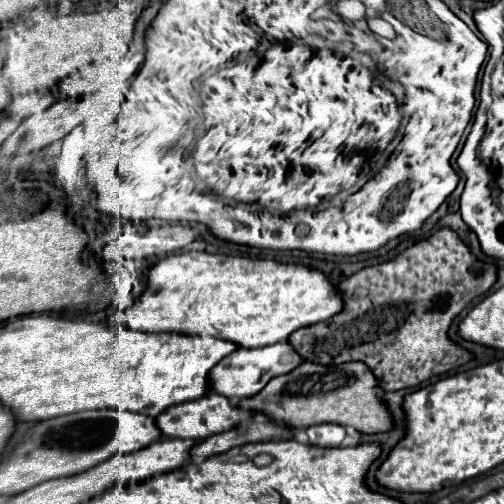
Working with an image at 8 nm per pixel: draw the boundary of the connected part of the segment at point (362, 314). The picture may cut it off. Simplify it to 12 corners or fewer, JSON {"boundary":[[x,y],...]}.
{"boundary":[[451,228],[337,284],[305,362],[363,362],[383,392],[473,356],[451,320],[497,280]]}

